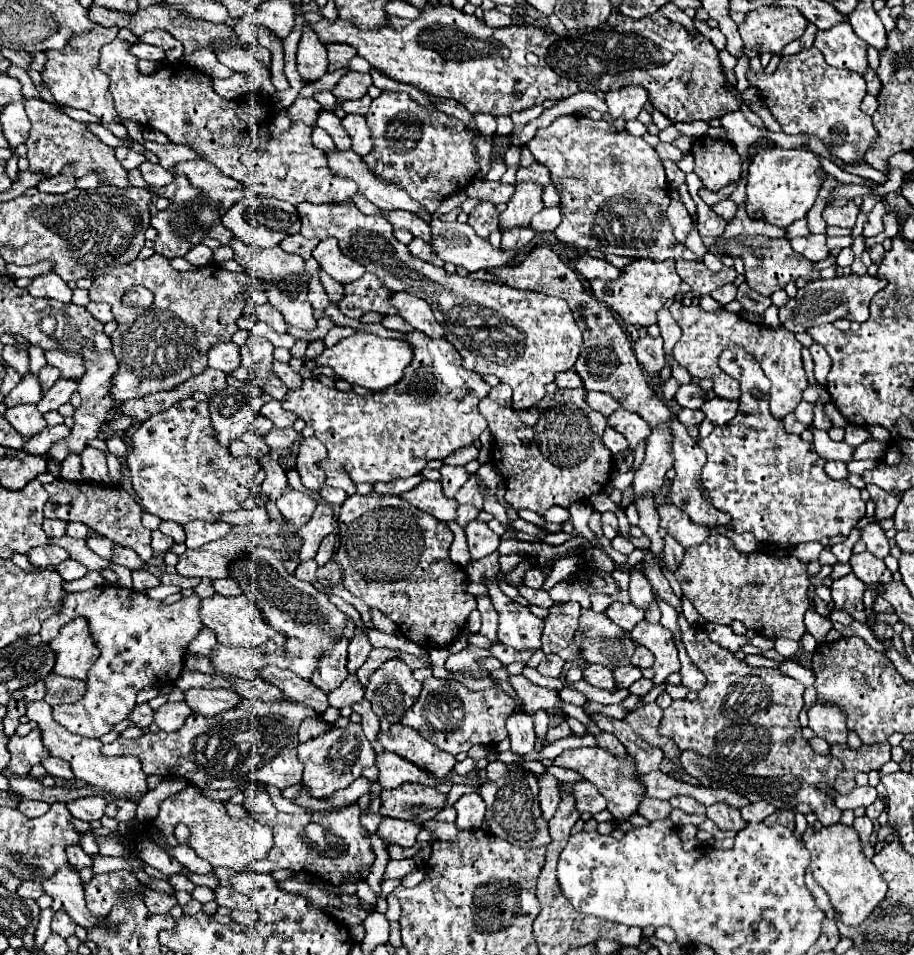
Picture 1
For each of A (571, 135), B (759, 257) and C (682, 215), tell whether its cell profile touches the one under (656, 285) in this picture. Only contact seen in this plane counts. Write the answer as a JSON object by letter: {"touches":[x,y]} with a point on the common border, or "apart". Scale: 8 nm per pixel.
{"A":{"touches":[655,260]},"B":"apart","C":"apart"}

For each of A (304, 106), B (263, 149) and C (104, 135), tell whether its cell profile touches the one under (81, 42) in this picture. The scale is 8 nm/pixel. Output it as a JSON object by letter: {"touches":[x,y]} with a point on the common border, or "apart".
{"A":"apart","B":{"touches":[108,80]},"C":{"touches":[113,134]}}

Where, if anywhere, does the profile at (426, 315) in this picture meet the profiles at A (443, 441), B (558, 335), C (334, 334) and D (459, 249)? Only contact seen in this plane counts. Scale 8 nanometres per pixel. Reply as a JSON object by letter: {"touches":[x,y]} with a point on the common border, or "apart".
{"A":{"touches":[427,334]},"B":{"touches":[427,304]},"C":"apart","D":"apart"}

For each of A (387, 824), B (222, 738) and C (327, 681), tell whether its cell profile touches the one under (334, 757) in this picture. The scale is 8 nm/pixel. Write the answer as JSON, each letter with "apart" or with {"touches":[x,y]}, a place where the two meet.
{"A":"apart","B":{"touches":[299,762]},"C":"apart"}

